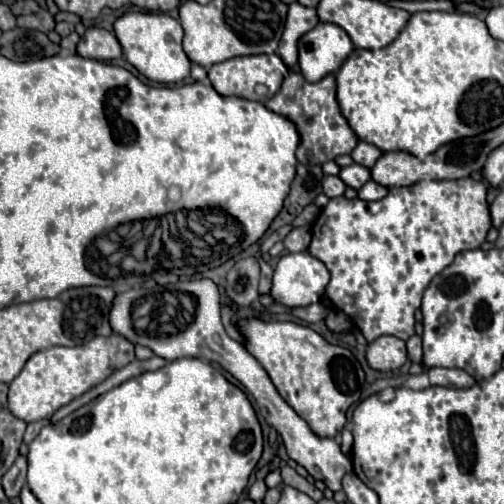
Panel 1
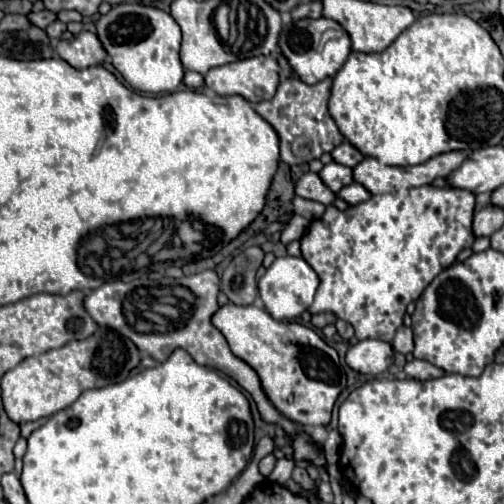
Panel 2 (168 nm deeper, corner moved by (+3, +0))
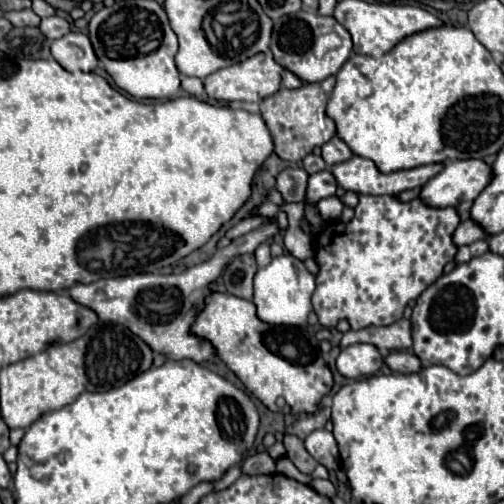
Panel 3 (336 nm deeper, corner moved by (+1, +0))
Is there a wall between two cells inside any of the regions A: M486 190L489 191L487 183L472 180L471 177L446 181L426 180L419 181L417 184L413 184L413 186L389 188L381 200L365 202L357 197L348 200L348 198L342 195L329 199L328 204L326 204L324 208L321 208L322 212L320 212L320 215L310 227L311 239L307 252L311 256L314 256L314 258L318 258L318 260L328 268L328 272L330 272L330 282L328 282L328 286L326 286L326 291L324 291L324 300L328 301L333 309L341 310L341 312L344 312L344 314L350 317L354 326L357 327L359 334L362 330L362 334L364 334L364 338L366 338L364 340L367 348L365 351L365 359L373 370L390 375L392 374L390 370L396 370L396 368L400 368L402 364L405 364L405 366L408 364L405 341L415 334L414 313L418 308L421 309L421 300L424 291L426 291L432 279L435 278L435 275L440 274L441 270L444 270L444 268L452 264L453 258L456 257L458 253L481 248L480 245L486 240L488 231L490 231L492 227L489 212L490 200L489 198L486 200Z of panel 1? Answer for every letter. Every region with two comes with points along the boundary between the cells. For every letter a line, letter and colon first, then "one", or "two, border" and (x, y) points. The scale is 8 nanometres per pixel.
A: two, border (405, 340), (395, 335), (384, 334), (366, 343)

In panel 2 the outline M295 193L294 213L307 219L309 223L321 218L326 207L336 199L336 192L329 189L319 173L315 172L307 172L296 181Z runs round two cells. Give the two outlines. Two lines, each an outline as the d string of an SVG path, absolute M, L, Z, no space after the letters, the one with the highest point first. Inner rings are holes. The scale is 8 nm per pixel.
M307 172L296 181L295 193L307 200L321 202L326 207L336 199L336 192L329 189L319 177L319 173L315 172Z
M295 196L293 198L294 213L299 214L303 218L307 219L309 223L321 218L324 214L326 206L321 204L321 202L315 202L315 200L307 200L302 196Z

